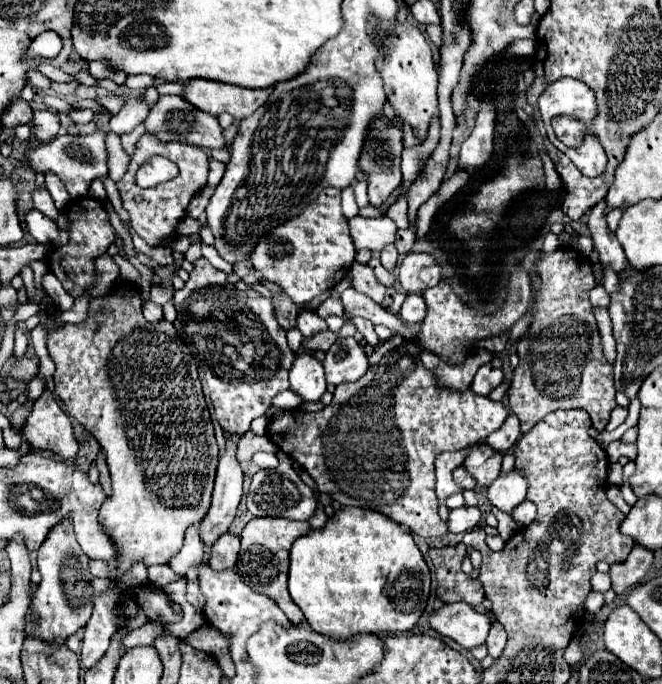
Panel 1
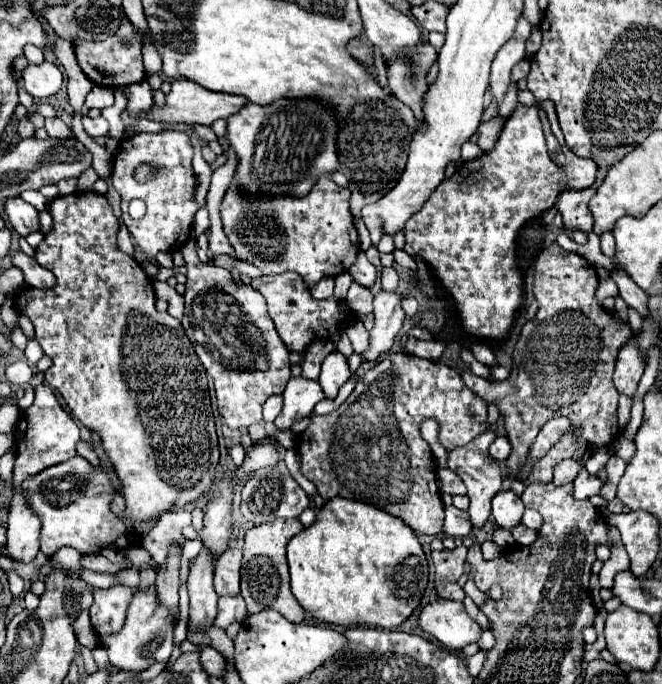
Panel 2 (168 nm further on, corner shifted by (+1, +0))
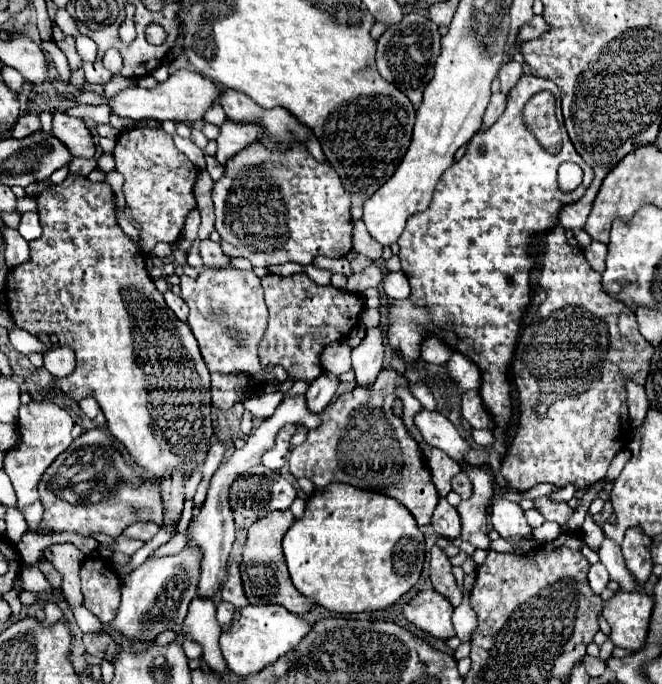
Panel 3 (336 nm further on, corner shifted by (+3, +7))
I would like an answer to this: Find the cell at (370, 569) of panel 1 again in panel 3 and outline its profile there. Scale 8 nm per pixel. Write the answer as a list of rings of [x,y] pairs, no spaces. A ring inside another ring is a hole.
[[[331,482],[325,488],[313,490],[305,514],[293,522],[283,538],[283,552],[291,580],[303,596],[331,612],[353,614],[389,608],[417,584],[425,558],[425,540],[411,512],[397,500],[351,484]]]

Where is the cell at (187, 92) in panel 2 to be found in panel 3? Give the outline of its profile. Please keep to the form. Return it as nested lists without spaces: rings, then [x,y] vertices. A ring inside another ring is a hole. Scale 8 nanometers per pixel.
[[[177,70],[173,72],[165,82],[157,84],[155,88],[147,90],[141,86],[131,86],[125,88],[121,92],[117,92],[113,98],[107,98],[105,94],[95,94],[89,90],[83,90],[75,96],[71,96],[71,100],[75,100],[75,104],[83,104],[83,106],[99,106],[105,104],[109,106],[109,110],[119,116],[119,118],[131,118],[131,120],[173,120],[173,122],[199,122],[203,120],[207,108],[213,104],[213,100],[217,100],[219,96],[219,86],[213,84],[209,78],[191,72],[191,70]]]

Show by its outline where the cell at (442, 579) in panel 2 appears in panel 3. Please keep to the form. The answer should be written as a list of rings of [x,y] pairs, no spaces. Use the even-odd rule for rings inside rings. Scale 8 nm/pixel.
[[[433,546],[431,548],[431,568],[429,568],[429,576],[431,576],[433,588],[441,596],[445,596],[453,606],[459,606],[463,596],[461,596],[461,590],[455,584],[451,568],[453,566],[451,566],[449,558],[443,554],[443,550],[437,548],[437,546]]]

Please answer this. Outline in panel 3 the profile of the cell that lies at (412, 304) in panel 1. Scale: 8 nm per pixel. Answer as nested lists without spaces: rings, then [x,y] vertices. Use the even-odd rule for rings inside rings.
[[[387,272],[383,276],[383,294],[387,298],[395,298],[395,300],[405,300],[411,294],[407,276],[403,272]]]

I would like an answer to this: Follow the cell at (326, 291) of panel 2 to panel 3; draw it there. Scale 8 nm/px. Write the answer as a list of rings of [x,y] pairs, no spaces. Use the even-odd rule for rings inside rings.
[[[305,266],[305,274],[315,282],[315,284],[329,284],[332,273],[329,270],[321,270],[315,266]]]

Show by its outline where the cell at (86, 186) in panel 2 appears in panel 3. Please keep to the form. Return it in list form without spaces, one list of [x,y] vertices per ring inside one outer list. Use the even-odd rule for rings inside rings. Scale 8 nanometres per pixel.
[[[55,114],[51,134],[69,148],[71,156],[83,156],[83,158],[95,156],[95,144],[93,144],[91,132],[81,118],[73,118],[67,114]]]

